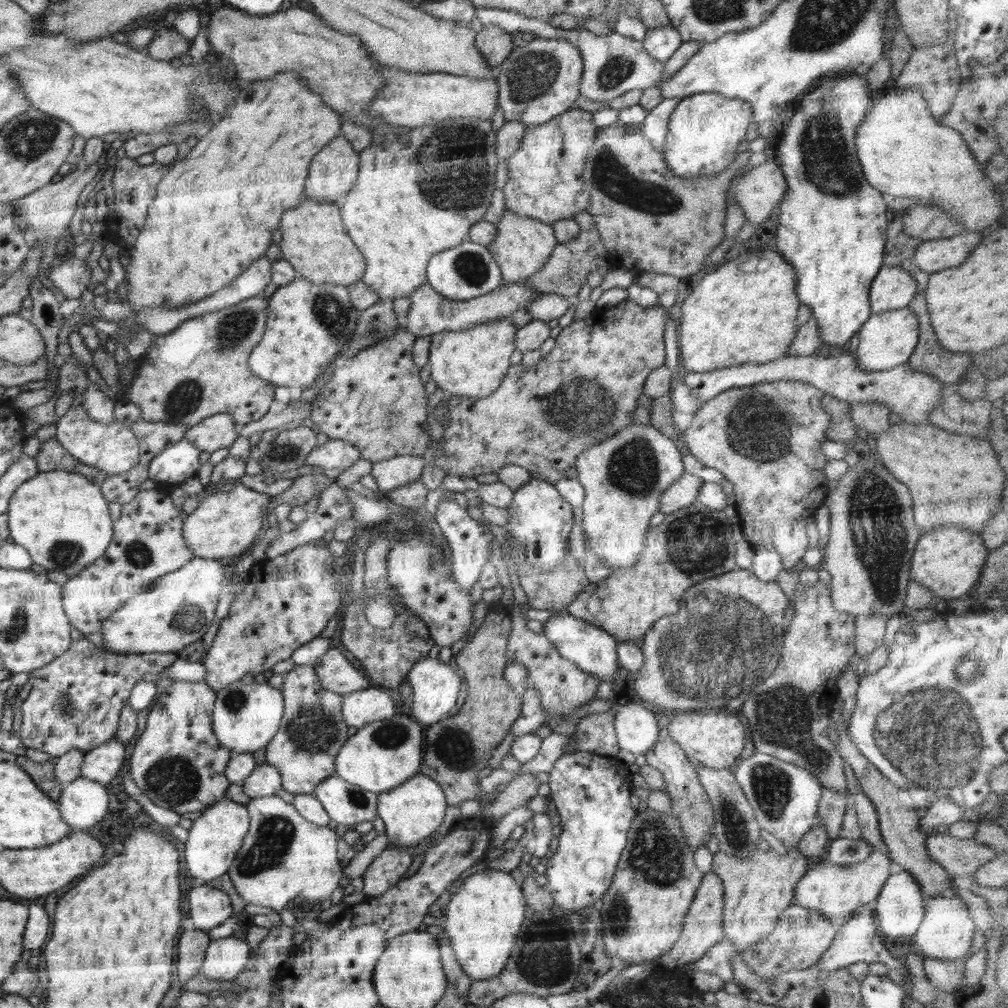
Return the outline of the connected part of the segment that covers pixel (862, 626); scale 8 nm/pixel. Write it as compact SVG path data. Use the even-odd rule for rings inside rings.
M858 616L855 618L855 652L869 655L885 642L888 618L884 616Z

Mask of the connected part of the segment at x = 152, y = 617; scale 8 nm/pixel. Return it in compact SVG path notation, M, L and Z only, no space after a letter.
M194 557L174 572L165 574L151 588L125 602L103 623L103 642L112 653L179 652L203 638L215 617L226 566L221 559Z

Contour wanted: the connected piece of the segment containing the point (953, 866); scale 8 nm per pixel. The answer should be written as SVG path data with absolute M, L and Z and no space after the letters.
M944 833L929 834L926 849L928 856L952 878L974 876L980 866L999 854L998 849L976 843L974 839L958 839Z

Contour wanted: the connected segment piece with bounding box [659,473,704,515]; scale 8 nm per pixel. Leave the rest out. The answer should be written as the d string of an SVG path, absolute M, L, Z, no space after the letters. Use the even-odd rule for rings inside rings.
M685 473L660 495L659 512L667 515L690 506L697 500L697 494L703 482L702 478Z

